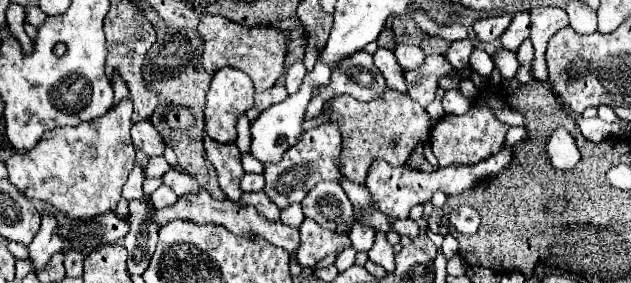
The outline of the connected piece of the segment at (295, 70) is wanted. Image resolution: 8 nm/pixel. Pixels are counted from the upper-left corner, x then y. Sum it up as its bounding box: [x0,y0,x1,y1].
[286,62,306,94]

